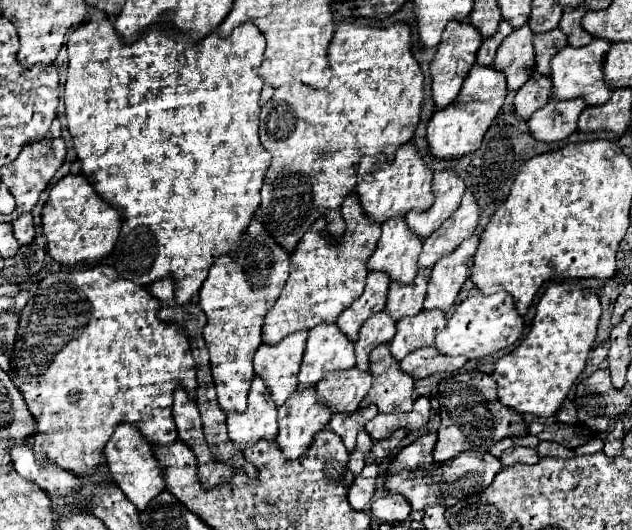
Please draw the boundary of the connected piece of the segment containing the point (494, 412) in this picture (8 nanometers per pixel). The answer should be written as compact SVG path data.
M472 372L468 376L442 380L438 384L438 402L440 402L442 422L438 428L438 442L432 452L436 462L446 462L464 450L486 452L500 438L526 434L526 424L522 416L516 410L506 408L504 404L498 402L496 382L490 374Z

